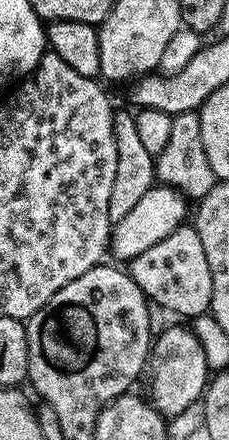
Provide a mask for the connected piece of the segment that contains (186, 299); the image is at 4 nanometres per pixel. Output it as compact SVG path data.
M182 226L176 228L163 242L155 242L151 250L143 250L134 260L128 261L127 271L129 277L143 290L143 294L157 307L166 308L169 312L174 312L177 316L203 316L209 312L211 302L211 270L207 266L207 254L203 251L203 241L199 239L196 228L192 226Z

